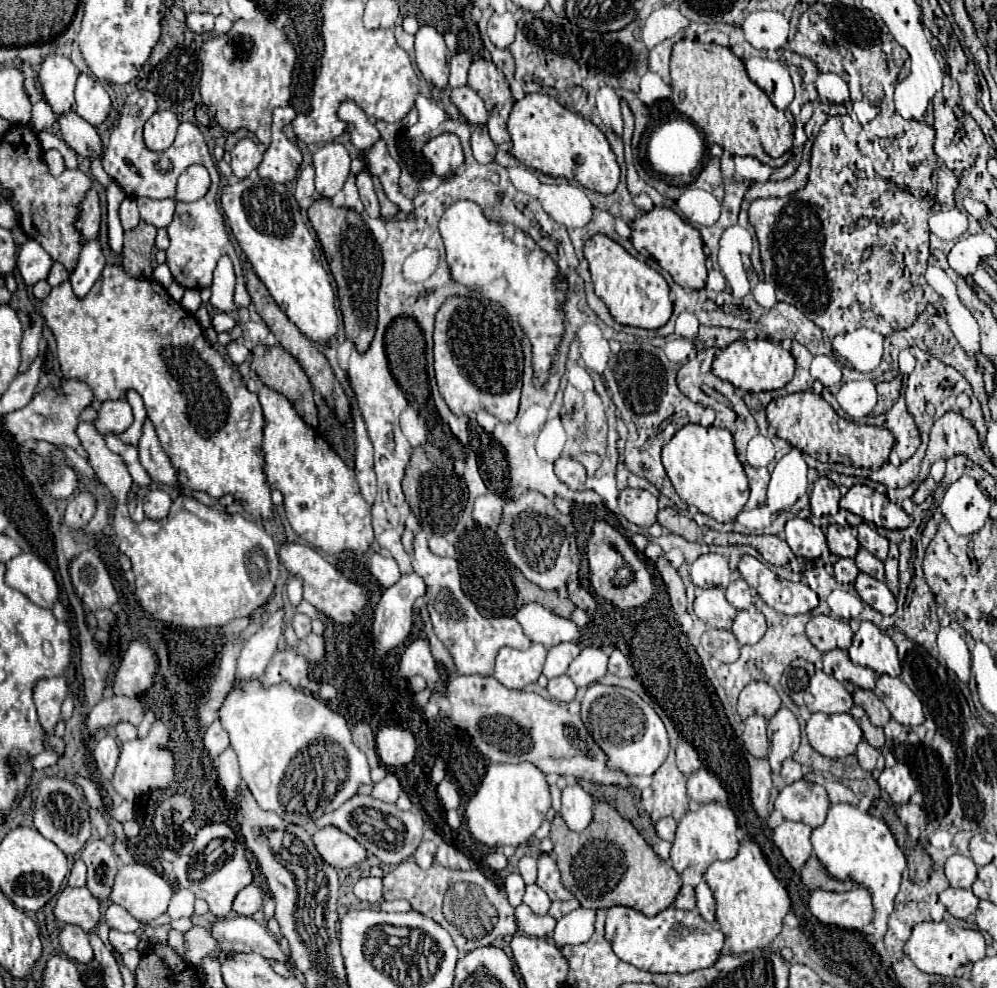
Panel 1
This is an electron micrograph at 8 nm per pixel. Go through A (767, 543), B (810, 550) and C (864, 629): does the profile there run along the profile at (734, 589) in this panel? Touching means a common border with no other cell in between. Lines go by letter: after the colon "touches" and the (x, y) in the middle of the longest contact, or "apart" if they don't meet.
A: apart
B: apart
C: apart

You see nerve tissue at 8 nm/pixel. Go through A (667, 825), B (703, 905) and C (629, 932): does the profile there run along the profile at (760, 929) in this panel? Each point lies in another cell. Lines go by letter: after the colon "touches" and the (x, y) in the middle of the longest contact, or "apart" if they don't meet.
A: apart
B: touches (714, 900)
C: touches (724, 937)

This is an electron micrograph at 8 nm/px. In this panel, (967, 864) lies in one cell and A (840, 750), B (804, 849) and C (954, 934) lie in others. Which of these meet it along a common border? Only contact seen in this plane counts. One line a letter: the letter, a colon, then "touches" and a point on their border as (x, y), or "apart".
A: apart
B: apart
C: apart

